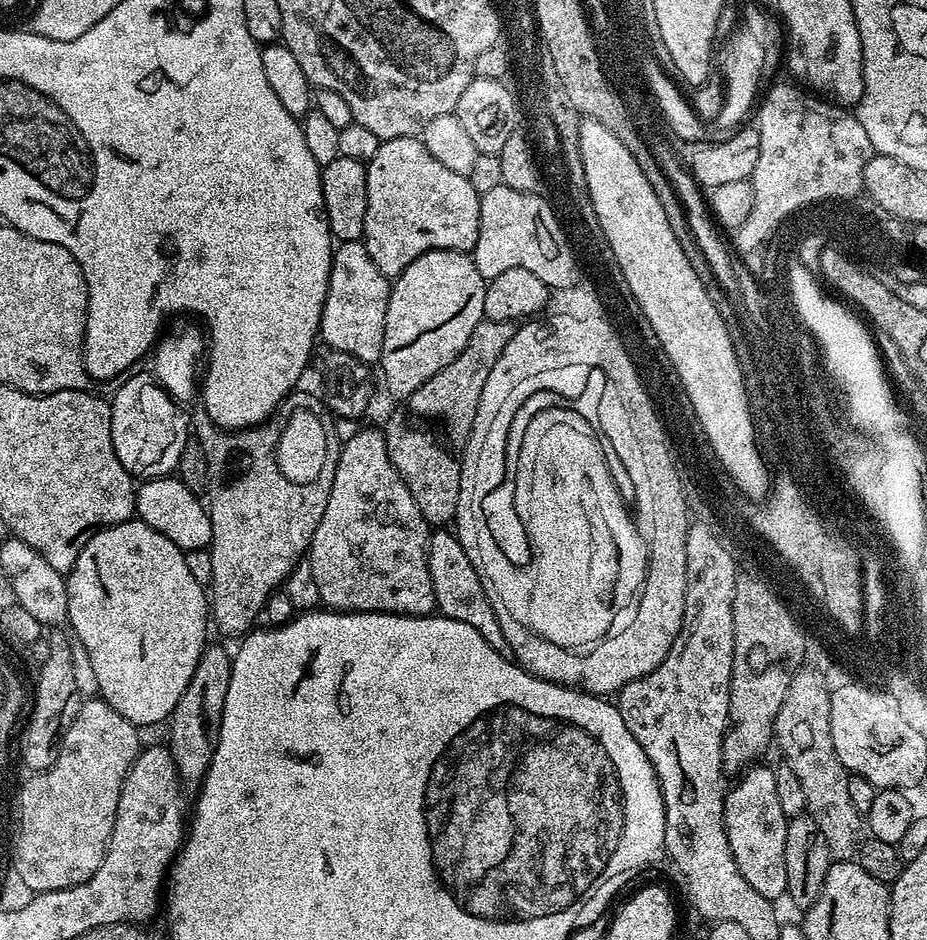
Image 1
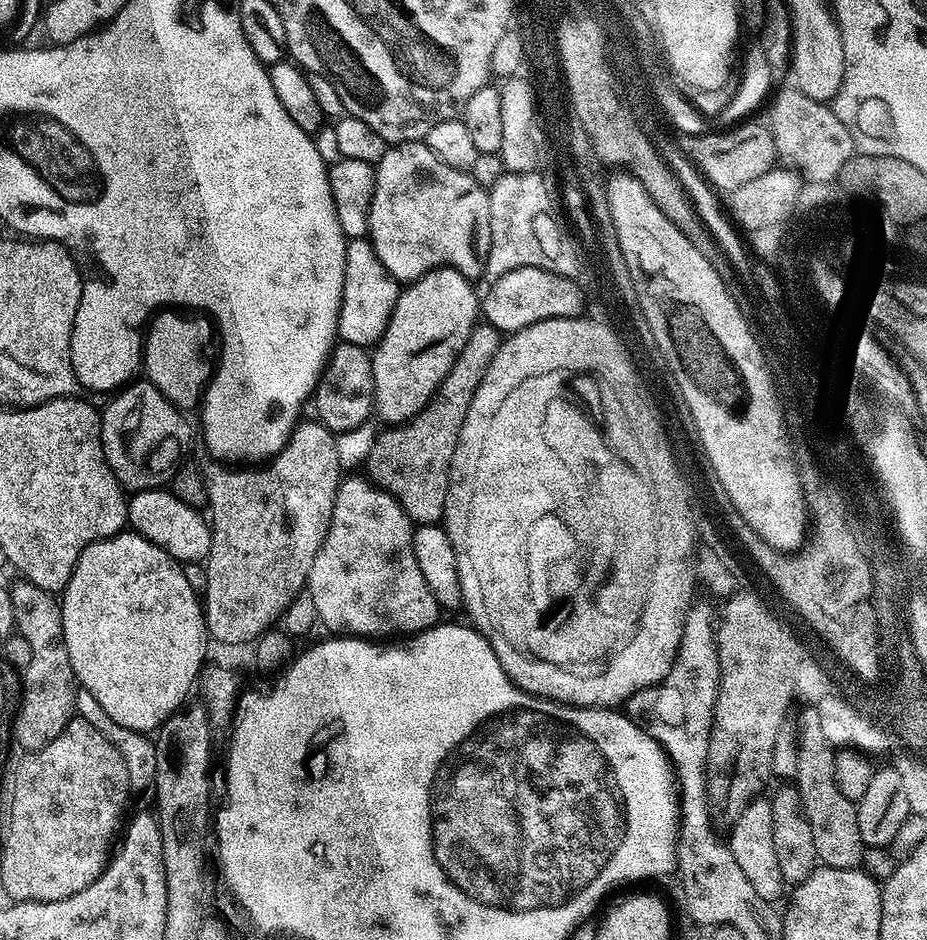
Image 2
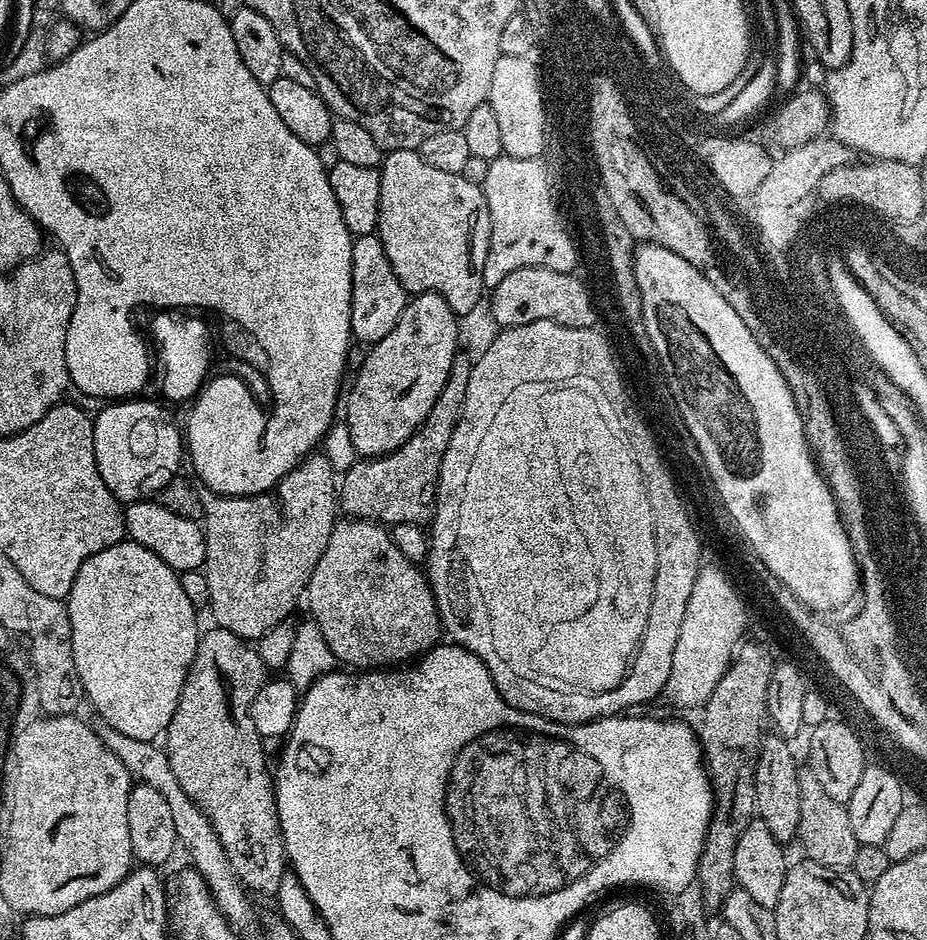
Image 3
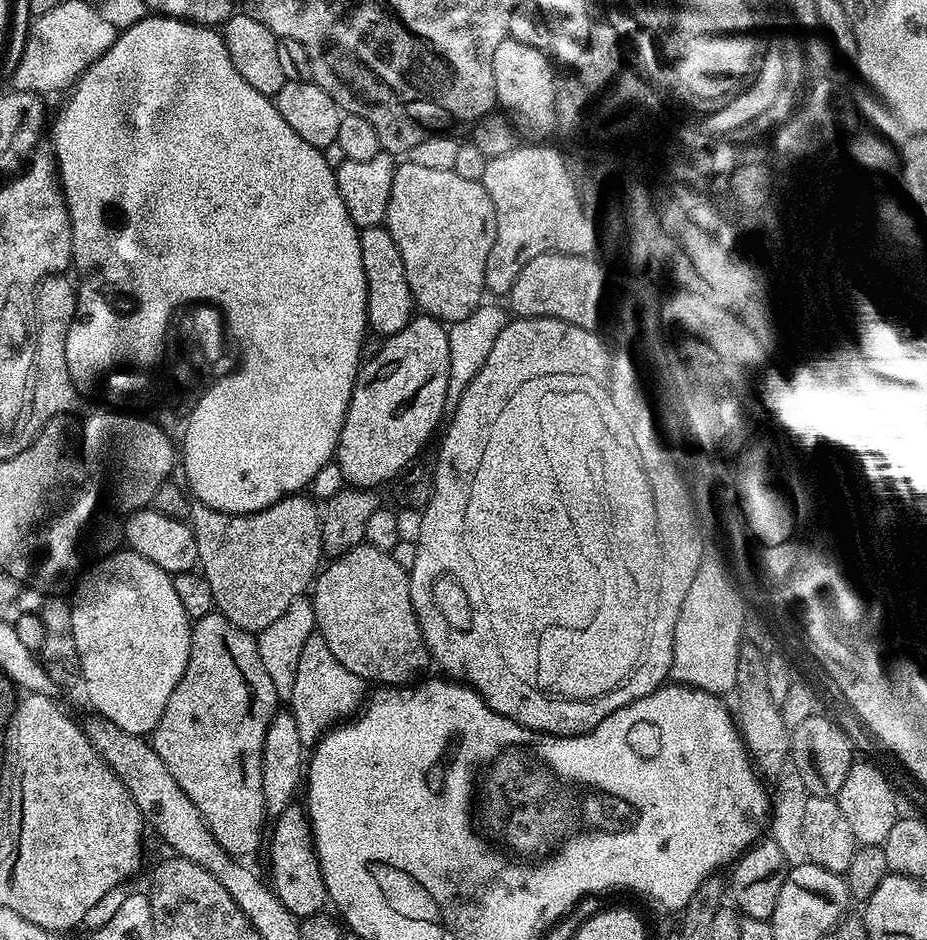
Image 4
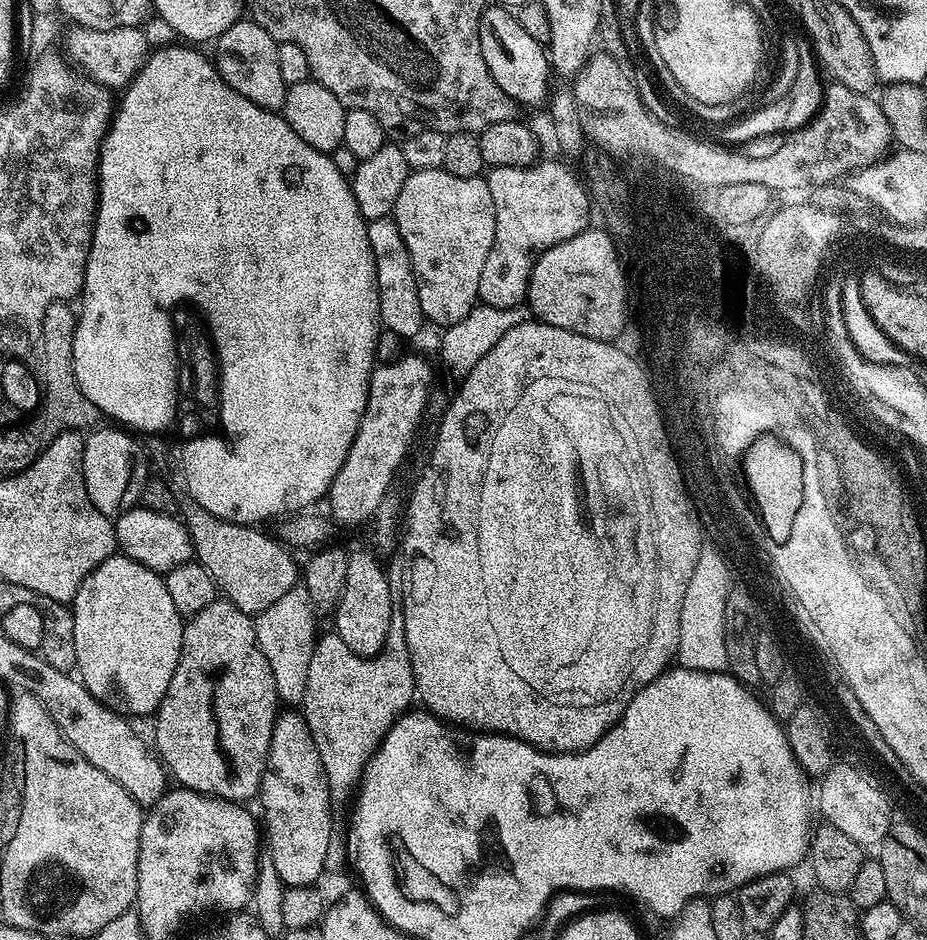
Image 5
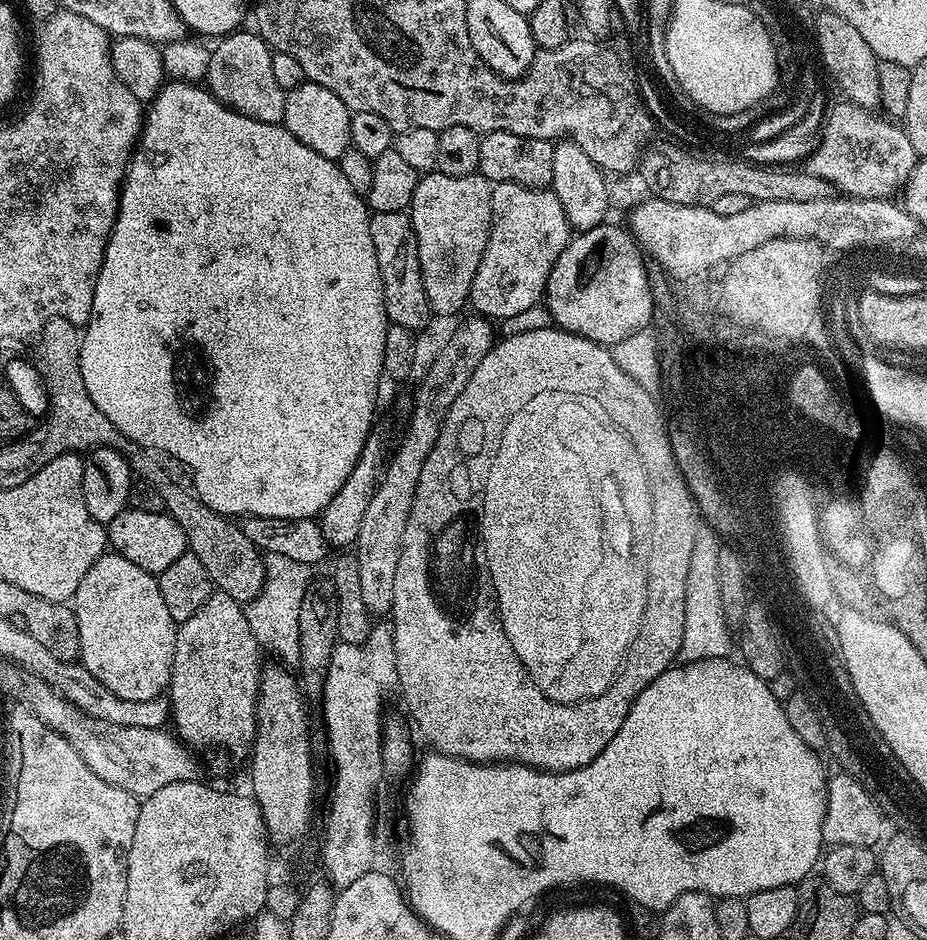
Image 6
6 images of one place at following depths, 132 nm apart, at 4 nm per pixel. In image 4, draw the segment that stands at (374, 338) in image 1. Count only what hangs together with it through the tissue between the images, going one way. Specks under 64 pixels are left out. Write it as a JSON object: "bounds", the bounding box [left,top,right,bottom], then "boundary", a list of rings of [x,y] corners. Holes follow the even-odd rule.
{"bounds":[360,227,414,338],"boundary":[[[387,227],[360,229],[360,245],[368,287],[368,327],[373,333],[387,338],[398,334],[398,330],[405,328],[414,315],[410,282],[406,282],[406,266],[402,266],[402,254]]]}

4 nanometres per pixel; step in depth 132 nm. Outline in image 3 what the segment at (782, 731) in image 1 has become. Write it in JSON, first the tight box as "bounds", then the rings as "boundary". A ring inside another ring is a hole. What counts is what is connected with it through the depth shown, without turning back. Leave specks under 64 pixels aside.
{"bounds":[798,770,861,870],"boundary":[[[804,770],[800,773],[800,781],[798,782],[798,806],[800,807],[800,822],[798,833],[798,844],[804,847],[804,852],[809,861],[813,864],[821,864],[827,868],[839,868],[841,870],[851,869],[854,862],[854,854],[860,849],[861,844],[854,838],[854,830],[850,830],[850,818],[848,817],[847,807],[838,802],[834,802],[834,798],[830,798],[830,794],[826,794],[826,790],[822,790],[822,785],[818,782],[818,778],[814,778],[811,770]]]}

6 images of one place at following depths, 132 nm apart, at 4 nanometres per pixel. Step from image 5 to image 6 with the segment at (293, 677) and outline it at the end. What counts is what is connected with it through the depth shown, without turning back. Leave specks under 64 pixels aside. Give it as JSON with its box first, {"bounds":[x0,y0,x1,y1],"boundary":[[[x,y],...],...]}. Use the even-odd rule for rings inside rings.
{"bounds":[244,554,312,666],"boundary":[[[266,554],[264,562],[264,586],[255,599],[244,607],[246,620],[257,644],[267,653],[274,654],[283,665],[294,666],[300,661],[300,639],[298,638],[299,607],[303,595],[312,583],[311,565],[297,562],[282,554]]]}

